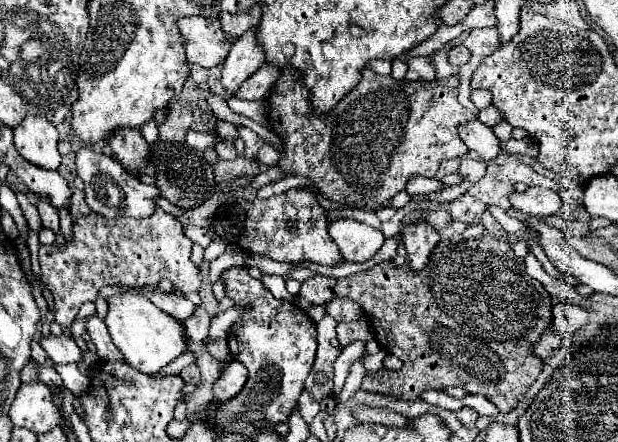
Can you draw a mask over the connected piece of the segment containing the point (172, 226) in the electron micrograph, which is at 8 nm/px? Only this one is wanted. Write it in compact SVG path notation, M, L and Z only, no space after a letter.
M156 209L154 215L146 219L132 219L132 217L122 217L122 219L106 219L102 215L90 213L88 217L78 217L74 223L74 241L66 243L66 249L60 251L56 245L40 245L40 269L42 269L42 281L48 285L48 289L54 295L54 317L56 323L62 327L70 325L80 309L82 303L86 301L96 301L98 289L102 285L156 285L162 279L170 279L174 287L178 287L182 293L198 293L202 279L198 267L190 259L190 247L192 241L184 235L184 229L178 221L174 221L172 215L164 213L162 209Z

